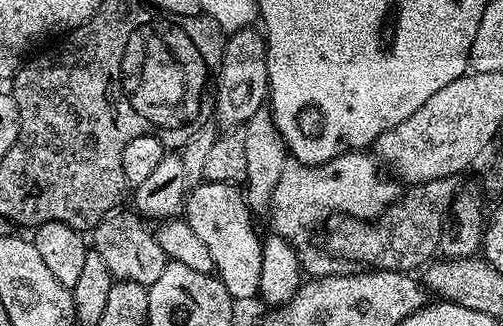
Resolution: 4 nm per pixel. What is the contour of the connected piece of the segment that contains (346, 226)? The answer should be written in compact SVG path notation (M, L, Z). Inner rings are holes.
M452 176L409 186L406 192L410 193L403 192L394 204L386 206L380 216L373 219L339 216L326 233L327 247L335 253L335 258L355 261L358 267L387 269L397 273L421 270L438 253L444 219L460 188L458 180L457 176Z

